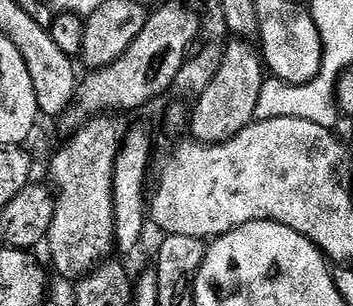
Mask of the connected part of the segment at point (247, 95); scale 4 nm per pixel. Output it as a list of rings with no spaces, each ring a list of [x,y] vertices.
[[[233,39],[224,48],[223,61],[217,75],[196,100],[195,111],[189,119],[190,135],[200,144],[222,144],[238,138],[239,134],[256,118],[256,107],[262,85],[265,80],[265,69],[260,54],[243,39]]]

